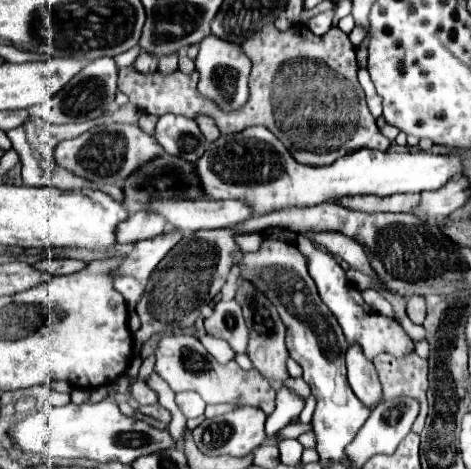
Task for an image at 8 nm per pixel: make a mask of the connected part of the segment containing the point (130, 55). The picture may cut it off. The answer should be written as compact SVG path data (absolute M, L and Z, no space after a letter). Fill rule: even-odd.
M138 46L136 48L130 48L128 52L122 52L122 54L118 54L114 60L116 60L116 66L118 68L128 68L128 66L132 66L132 62L136 60L136 56L140 54L140 50L138 50Z

